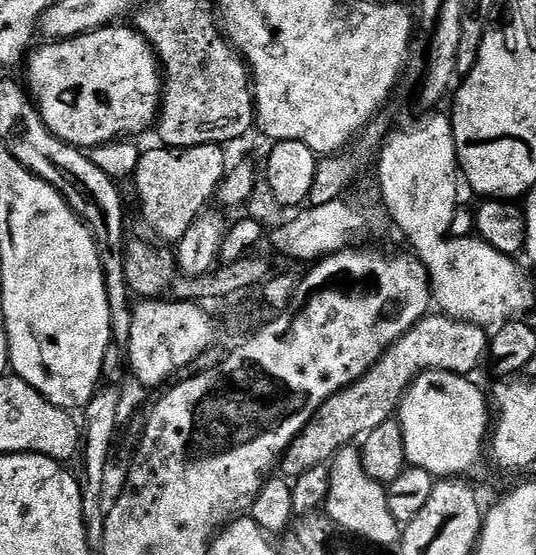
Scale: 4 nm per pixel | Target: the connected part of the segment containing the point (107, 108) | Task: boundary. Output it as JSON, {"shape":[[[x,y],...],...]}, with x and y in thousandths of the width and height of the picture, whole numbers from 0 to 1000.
{"shape":[[[213,41],[203,49],[151,59],[146,67],[86,77],[93,81],[80,88],[65,86],[47,112],[45,146],[63,187],[71,191],[71,202],[78,205],[78,220],[93,231],[97,243],[155,272],[198,261],[205,254],[256,249],[256,240],[271,232],[285,234],[295,214],[306,166],[306,132],[295,97],[256,52],[226,52],[224,47]]]}

